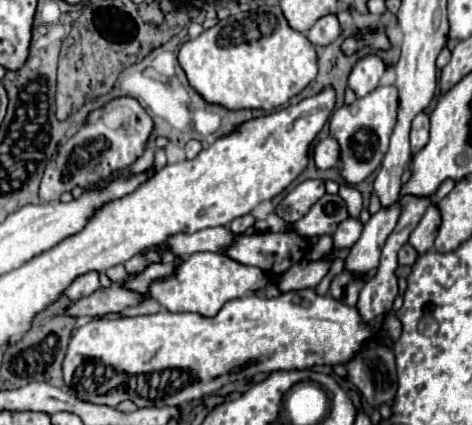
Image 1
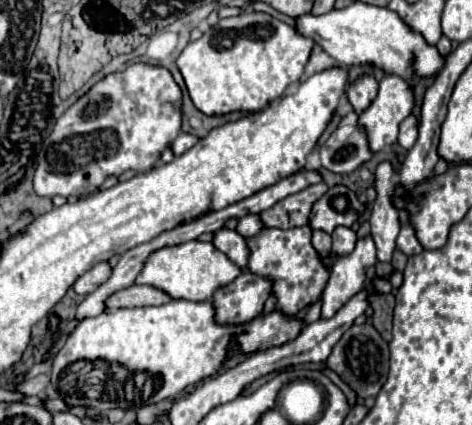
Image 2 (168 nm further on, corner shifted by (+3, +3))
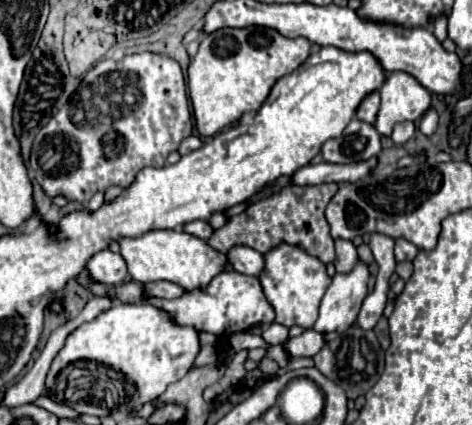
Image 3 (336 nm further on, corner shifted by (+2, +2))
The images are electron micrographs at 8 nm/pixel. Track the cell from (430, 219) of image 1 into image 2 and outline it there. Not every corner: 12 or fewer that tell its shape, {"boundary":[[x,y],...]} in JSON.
{"boundary":[[409,223],[401,227],[397,237],[397,249],[405,255],[419,255],[415,231]]}

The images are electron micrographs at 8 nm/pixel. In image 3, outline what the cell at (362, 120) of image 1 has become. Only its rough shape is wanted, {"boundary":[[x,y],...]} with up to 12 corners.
{"boundary":[[404,72],[380,88],[374,122],[390,138],[396,124],[418,120],[430,92]]}

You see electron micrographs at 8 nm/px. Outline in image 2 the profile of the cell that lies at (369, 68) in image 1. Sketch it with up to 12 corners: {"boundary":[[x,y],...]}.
{"boundary":[[365,75],[349,87],[349,103],[363,113],[377,97],[375,77]]}

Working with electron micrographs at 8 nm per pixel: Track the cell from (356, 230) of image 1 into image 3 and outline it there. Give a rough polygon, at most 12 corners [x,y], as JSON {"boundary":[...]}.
{"boundary":[[336,238],[336,272],[350,272],[358,262],[356,246]]}

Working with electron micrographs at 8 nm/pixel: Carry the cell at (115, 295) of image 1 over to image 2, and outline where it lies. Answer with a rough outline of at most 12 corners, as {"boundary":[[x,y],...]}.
{"boundary":[[131,285],[107,299],[107,309],[163,305],[171,297],[151,285]]}

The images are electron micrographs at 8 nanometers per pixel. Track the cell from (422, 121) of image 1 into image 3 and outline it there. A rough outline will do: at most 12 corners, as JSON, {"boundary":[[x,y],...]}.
{"boundary":[[414,122],[394,126],[392,140],[404,144],[414,136]]}

